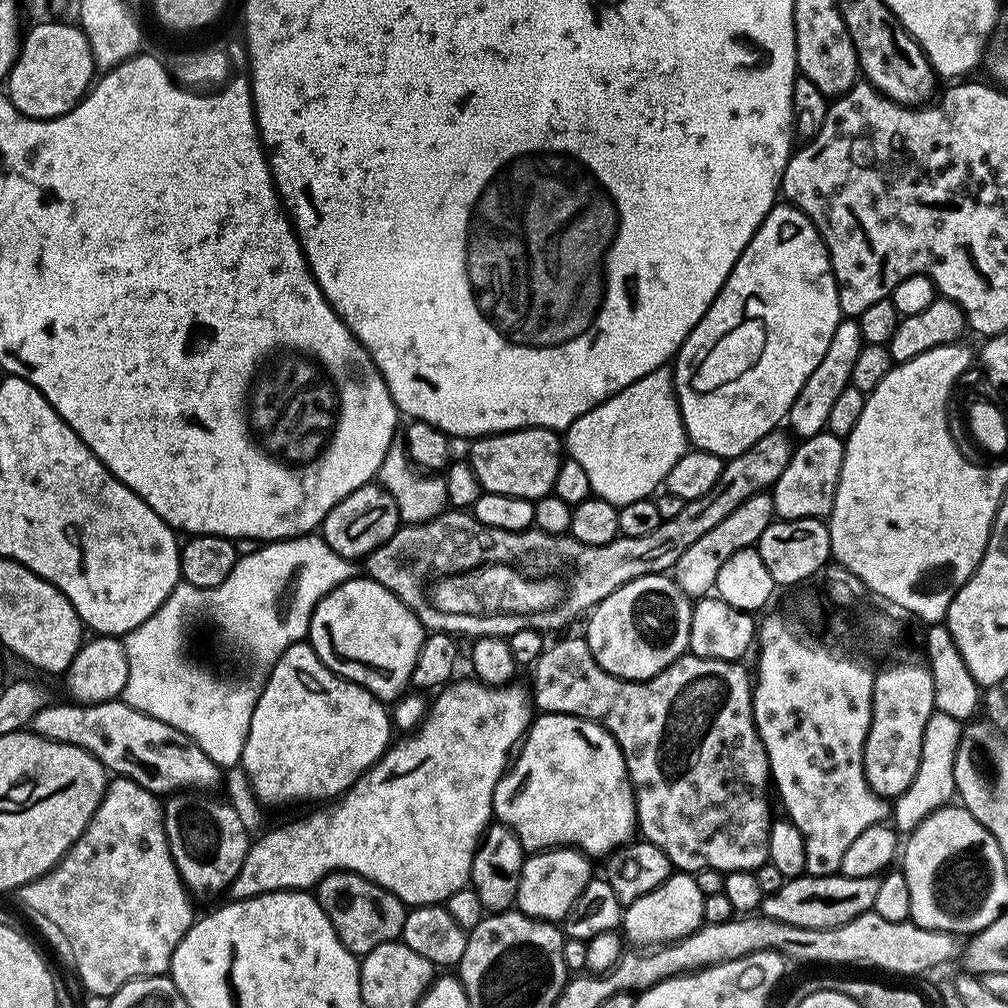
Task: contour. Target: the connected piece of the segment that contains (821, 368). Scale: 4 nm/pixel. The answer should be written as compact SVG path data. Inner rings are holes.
M841 319L840 325L834 330L834 338L830 338L826 355L823 356L822 362L818 362L818 370L814 370L814 374L806 378L806 386L802 386L802 394L798 394L798 398L794 398L794 406L790 406L786 424L793 437L816 436L827 429L830 409L838 399L838 394L842 394L842 390L850 387L854 374L854 362L858 362L858 354L862 354L864 345L859 319Z

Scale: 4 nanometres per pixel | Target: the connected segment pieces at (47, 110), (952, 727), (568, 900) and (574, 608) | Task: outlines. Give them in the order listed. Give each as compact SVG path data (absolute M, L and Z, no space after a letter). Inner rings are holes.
M75 23L72 24L36 24L32 29L27 29L26 35L23 37L20 51L16 54L16 60L12 64L11 70L8 72L6 77L6 83L8 83L8 89L6 89L6 95L9 100L12 101L12 105L18 109L18 111L23 114L23 116L28 116L32 120L53 120L55 116L64 116L71 110L71 108L76 107L81 100L84 99L86 93L91 89L94 83L94 75L97 71L96 63L92 57L92 51L90 50L90 42L86 38L86 34L82 31L79 26Z
M933 711L930 722L926 722L926 734L922 734L922 758L914 780L901 796L894 800L894 827L897 833L910 834L932 812L951 805L956 796L954 782L954 758L960 741L961 721L948 714Z
M557 846L531 853L525 859L518 878L515 907L535 920L563 921L578 894L594 879L593 861L575 846Z
M777 430L766 434L766 438L758 438L758 442L750 446L750 450L731 457L725 463L710 494L706 494L701 500L687 501L680 513L662 521L654 534L645 534L643 538L619 535L608 544L586 546L570 534L552 536L535 526L527 528L525 532L494 530L478 522L471 511L445 510L424 524L404 524L385 544L378 546L366 557L363 564L368 572L365 573L367 579L377 580L382 586L386 586L386 590L399 595L400 600L407 605L413 601L420 603L426 598L437 610L450 614L486 615L492 612L492 608L500 608L503 616L532 618L536 616L535 612L556 612L559 608L565 608L566 611L583 617L626 582L642 578L646 574L667 573L675 569L678 558L682 558L684 551L694 542L698 542L702 534L714 530L714 526L718 526L722 518L734 514L734 510L738 510L738 506L742 506L746 498L759 492L768 492L778 482L778 478L782 478L782 470L790 466L793 451L794 444L787 431ZM415 581L418 582L416 591L404 590Z

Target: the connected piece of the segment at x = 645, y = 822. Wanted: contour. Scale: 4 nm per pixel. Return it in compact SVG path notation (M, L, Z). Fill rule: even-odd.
M568 636L565 640L560 640L557 644L549 643L547 647L544 648L543 652L534 663L534 670L536 673L532 676L532 688L530 687L531 695L534 697L534 704L537 709L540 707L539 711L541 713L546 712L557 712L558 714L566 714L567 716L580 716L584 720L594 720L596 723L601 724L614 739L618 742L618 746L622 750L624 755L624 761L628 767L628 777L632 780L632 790L636 793L636 822L638 825L638 832L641 837L645 840L649 840L654 846L658 846L662 849L665 854L670 858L673 869L676 870L699 870L701 868L713 868L719 872L725 874L729 872L755 872L757 868L763 866L763 864L768 863L768 843L770 842L770 826L772 825L774 816L773 813L768 813L768 792L770 796L770 773L768 770L768 759L766 758L766 750L762 746L762 738L758 734L756 729L756 723L754 722L754 714L752 713L752 685L753 681L750 679L750 672L744 669L745 665L740 662L733 662L730 660L715 660L714 658L698 658L697 656L691 654L685 654L679 656L676 661L670 666L666 666L666 670L662 670L662 674L658 674L654 678L649 680L623 680L618 678L614 674L610 674L606 670L602 670L602 666L598 666L598 662L594 658L594 654L590 650L587 639L581 638L580 640L576 636Z

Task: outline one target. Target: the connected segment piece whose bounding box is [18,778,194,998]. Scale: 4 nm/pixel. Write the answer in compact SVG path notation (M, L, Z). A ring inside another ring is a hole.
M123 778L113 779L109 783L108 791L104 793L104 801L100 803L94 818L88 823L88 828L76 839L72 848L60 859L59 863L44 876L38 877L37 880L31 880L19 889L18 896L30 911L37 912L46 923L53 924L60 931L61 938L68 943L68 948L72 951L72 960L76 963L76 972L80 975L85 990L93 992L91 995L96 998L112 997L129 980L140 980L144 976L165 975L172 967L172 955L178 946L178 942L182 942L182 938L191 930L194 923L191 900L193 897L190 895L184 879L181 878L180 871L176 869L176 863L170 854L170 846L164 829L164 813L161 801L158 799L157 793L148 792L142 786L138 786L138 782Z

